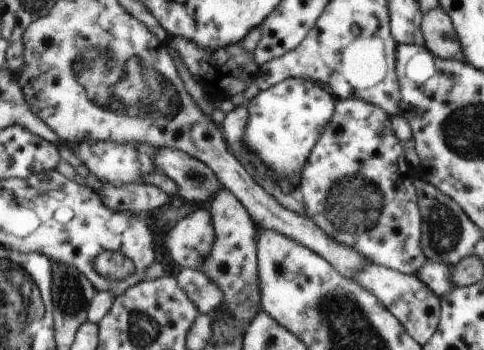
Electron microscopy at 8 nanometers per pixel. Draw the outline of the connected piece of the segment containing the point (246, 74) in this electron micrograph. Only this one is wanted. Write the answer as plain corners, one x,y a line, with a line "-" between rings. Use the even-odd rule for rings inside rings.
170,37
166,46
179,53
183,65
189,69
189,73
195,77
195,81
198,81
201,89
214,104
217,100
232,99
233,95
243,93
259,73
259,68
253,61
253,54
247,53
238,43
221,47
217,51
209,51
209,49
201,49
197,43
187,41
183,37

